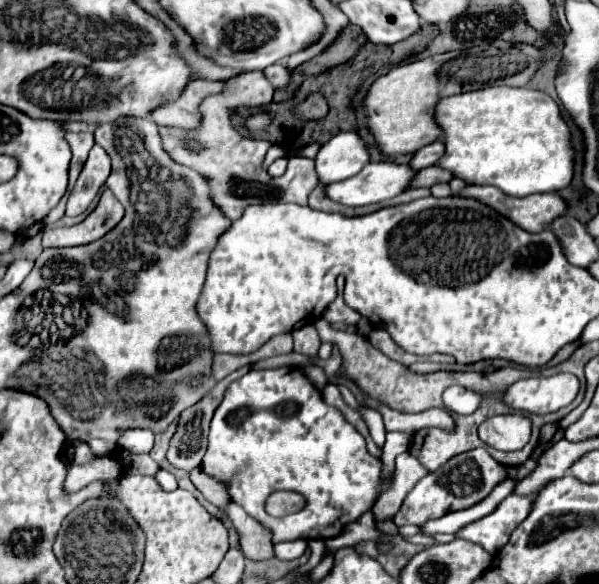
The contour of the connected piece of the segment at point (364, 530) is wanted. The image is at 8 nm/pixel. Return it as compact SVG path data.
M364 514L358 522L352 522L338 538L330 538L326 540L326 546L328 546L328 552L332 550L338 550L338 548L344 548L344 546L354 546L358 544L360 540L378 540L382 536L382 532L376 528L374 524L374 518L372 514Z

